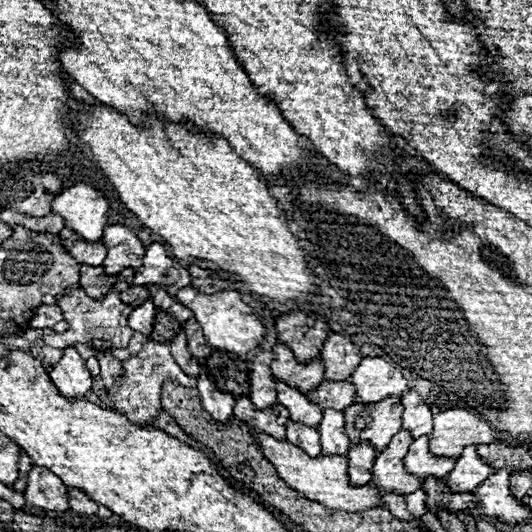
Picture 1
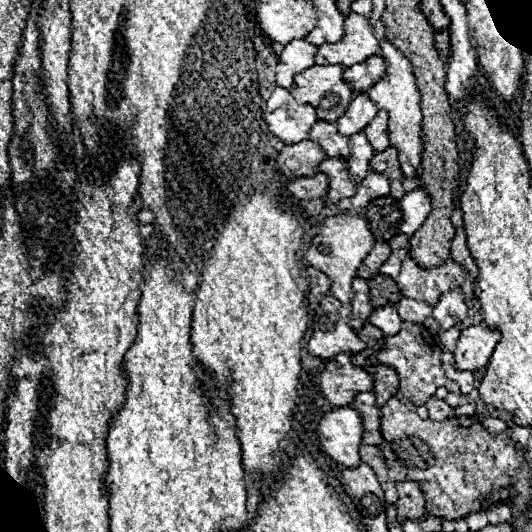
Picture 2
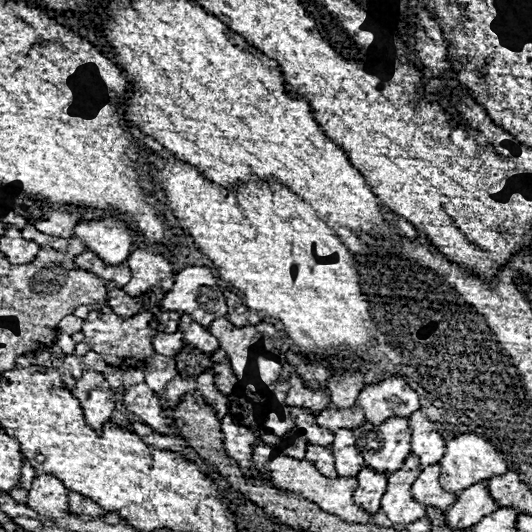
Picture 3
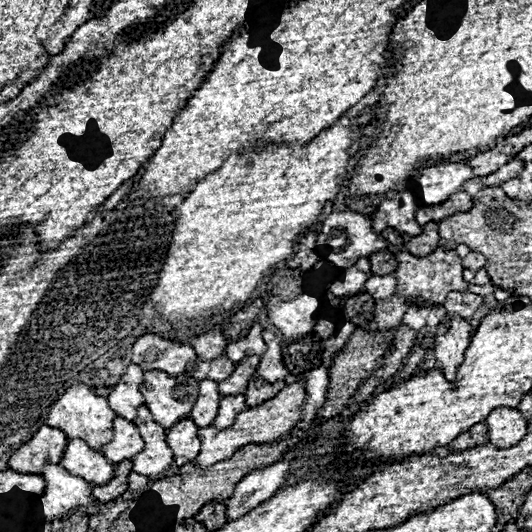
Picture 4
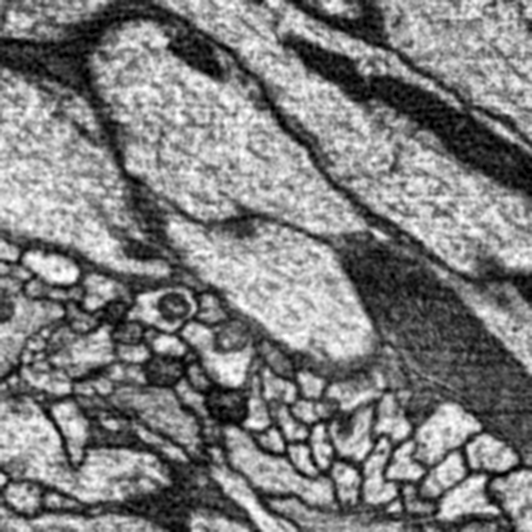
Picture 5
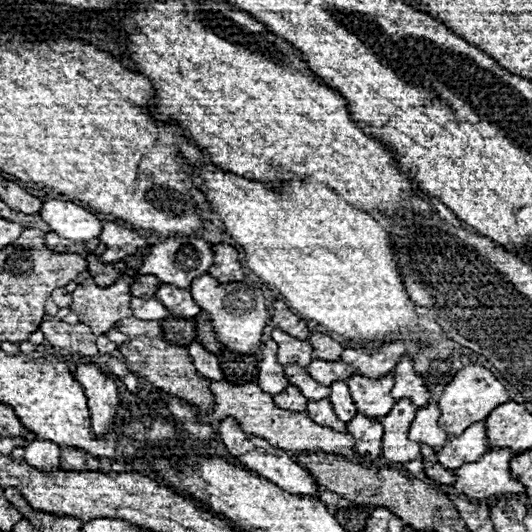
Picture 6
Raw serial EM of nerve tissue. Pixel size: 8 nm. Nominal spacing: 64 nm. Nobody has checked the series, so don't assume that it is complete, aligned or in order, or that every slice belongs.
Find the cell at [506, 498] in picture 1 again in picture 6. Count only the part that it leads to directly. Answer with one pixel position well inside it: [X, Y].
[490, 478]

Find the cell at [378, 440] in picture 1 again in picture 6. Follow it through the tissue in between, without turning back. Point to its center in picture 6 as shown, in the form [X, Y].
[373, 399]

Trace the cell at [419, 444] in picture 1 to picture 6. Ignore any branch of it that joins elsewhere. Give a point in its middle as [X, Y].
[426, 429]

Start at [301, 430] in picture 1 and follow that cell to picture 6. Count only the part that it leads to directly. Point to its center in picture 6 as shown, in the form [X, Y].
[322, 412]

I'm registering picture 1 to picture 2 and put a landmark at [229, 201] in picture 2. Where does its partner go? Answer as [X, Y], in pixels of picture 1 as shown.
[341, 279]

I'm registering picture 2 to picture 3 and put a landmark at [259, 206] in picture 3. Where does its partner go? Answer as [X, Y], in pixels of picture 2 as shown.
[225, 340]

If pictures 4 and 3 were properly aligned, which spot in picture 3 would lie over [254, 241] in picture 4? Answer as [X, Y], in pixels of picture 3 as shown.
[289, 294]

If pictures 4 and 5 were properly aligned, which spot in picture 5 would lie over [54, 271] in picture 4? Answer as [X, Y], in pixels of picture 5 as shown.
[456, 292]

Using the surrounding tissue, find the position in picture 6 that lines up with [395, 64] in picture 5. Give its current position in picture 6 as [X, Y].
[422, 22]

